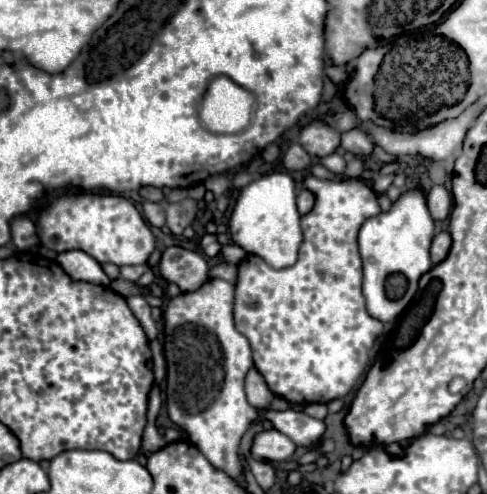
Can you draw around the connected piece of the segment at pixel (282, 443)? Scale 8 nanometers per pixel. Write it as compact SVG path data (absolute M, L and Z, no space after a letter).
M276 429L260 431L254 435L254 443L250 447L252 457L266 461L286 461L296 449L296 443L290 441L284 433Z

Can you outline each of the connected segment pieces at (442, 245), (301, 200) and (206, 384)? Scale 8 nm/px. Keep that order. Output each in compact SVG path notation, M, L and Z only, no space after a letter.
M442 231L442 233L438 233L438 235L434 237L434 241L432 241L432 249L430 249L430 257L432 257L432 263L434 263L434 265L442 263L442 261L448 257L450 245L452 245L452 241L450 241L450 233Z
M302 189L302 191L298 193L296 205L298 205L298 211L300 211L300 215L306 215L306 213L312 209L312 205L314 205L314 195L312 195L310 191Z
M210 279L200 289L174 297L164 309L164 335L166 335L164 357L168 365L166 409L170 419L178 427L188 431L190 443L194 443L214 467L226 469L230 477L238 477L240 439L250 429L250 421L254 421L258 413L246 401L244 395L244 375L252 367L252 351L248 339L234 327L232 305L234 305L234 285L226 279Z

